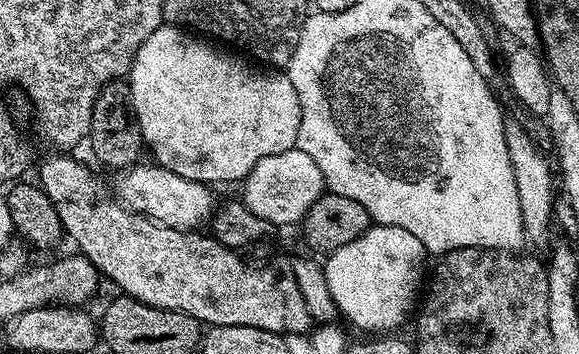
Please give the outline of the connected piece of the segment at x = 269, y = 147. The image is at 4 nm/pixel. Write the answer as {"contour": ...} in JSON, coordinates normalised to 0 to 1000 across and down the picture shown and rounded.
{"contour":[[[299,71],[273,76],[269,93],[263,93],[263,105],[242,127],[225,186],[225,271],[235,308],[235,342],[245,367],[247,407],[257,435],[259,427],[266,435],[264,458],[271,469],[311,489],[311,500],[325,500],[325,511],[333,517],[409,520],[423,508],[451,449],[491,432],[513,407],[518,274],[499,209],[447,195],[430,175],[416,178],[409,153],[361,127],[370,130],[326,85]]]}

